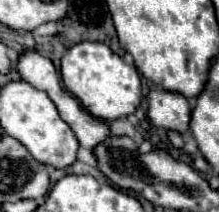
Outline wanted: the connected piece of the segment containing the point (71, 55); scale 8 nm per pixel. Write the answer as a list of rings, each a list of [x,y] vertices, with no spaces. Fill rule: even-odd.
[[[81,41],[61,57],[61,79],[65,89],[75,95],[81,105],[103,121],[113,121],[135,113],[141,101],[141,79],[135,67],[127,65],[105,43]]]

